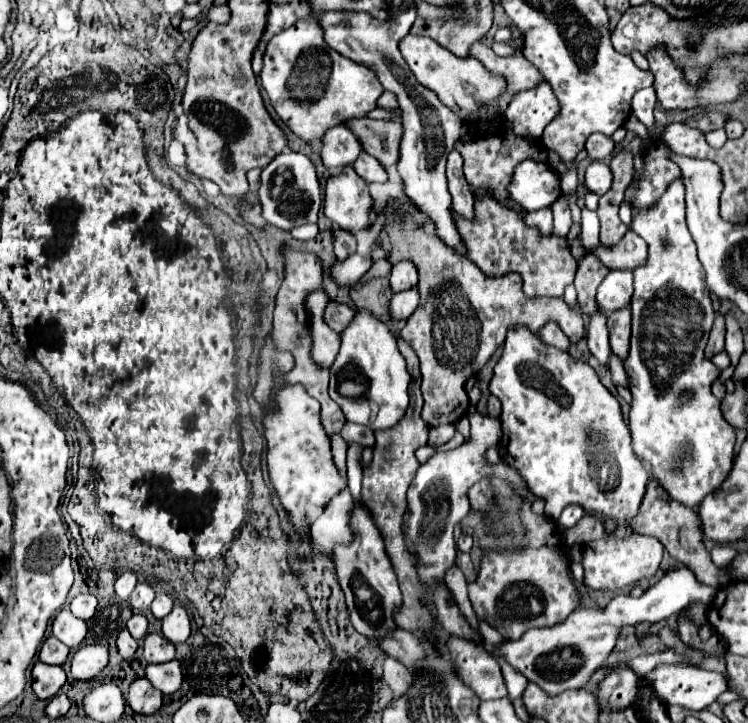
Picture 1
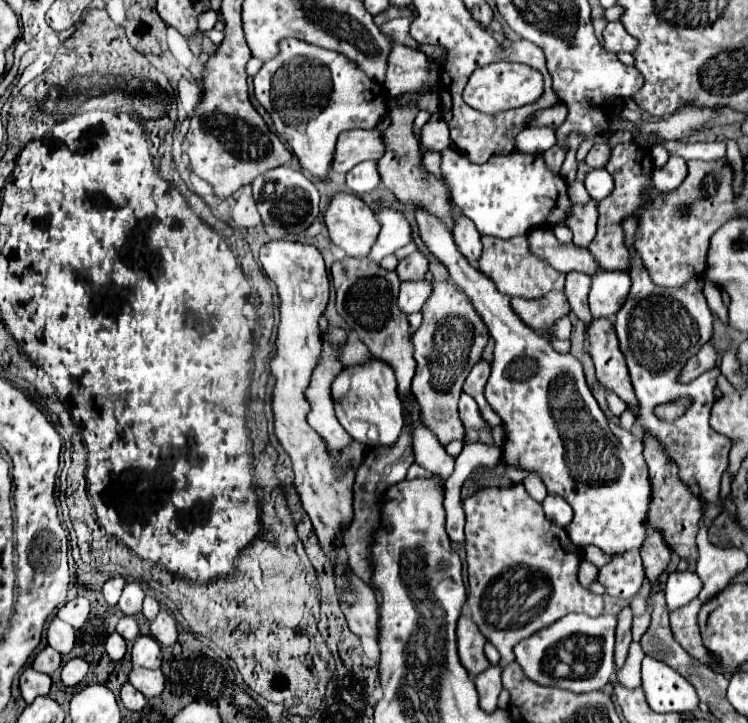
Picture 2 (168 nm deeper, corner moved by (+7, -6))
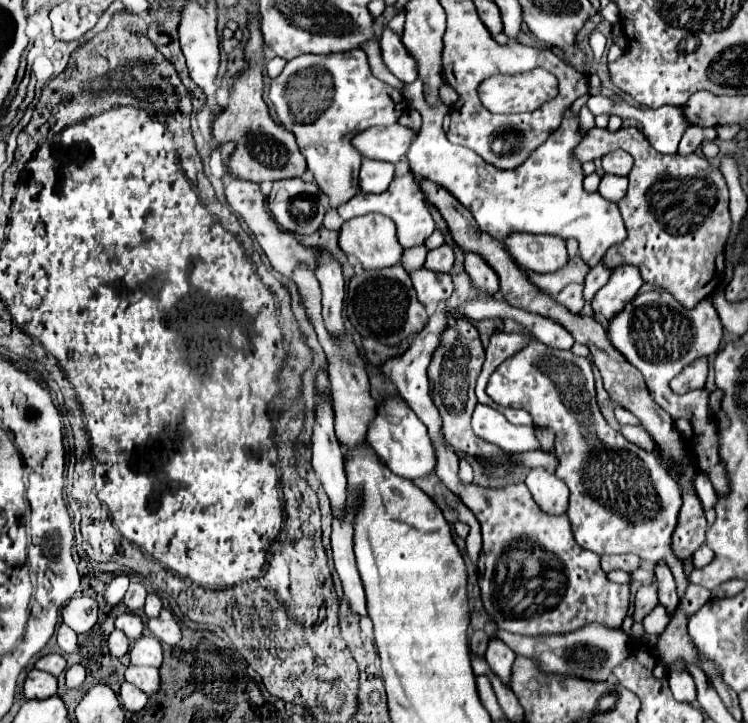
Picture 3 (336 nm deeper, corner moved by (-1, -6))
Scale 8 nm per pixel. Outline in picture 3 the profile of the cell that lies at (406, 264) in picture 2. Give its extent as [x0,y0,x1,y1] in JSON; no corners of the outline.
[423,244,455,272]

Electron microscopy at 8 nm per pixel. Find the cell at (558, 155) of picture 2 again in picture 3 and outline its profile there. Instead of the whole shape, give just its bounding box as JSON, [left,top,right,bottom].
[575,126,731,308]

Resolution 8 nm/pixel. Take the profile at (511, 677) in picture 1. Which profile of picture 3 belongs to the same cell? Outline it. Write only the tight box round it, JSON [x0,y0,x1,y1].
[485,638,515,682]

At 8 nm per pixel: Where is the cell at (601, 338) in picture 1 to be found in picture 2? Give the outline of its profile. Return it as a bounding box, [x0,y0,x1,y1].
[565,272,593,324]

